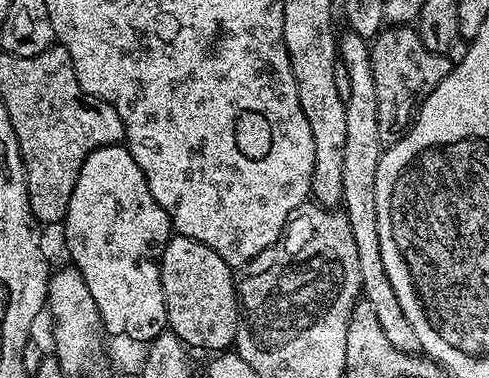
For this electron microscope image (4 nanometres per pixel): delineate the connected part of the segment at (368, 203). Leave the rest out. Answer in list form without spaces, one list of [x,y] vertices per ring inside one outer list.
[[[345,31],[338,40],[338,60],[350,74],[350,98],[344,100],[346,106],[346,146],[342,150],[342,211],[350,222],[350,234],[354,234],[354,246],[358,246],[358,270],[360,271],[360,291],[362,299],[370,302],[374,318],[382,325],[386,339],[398,350],[420,352],[418,334],[414,334],[402,306],[398,306],[398,296],[390,278],[386,278],[386,266],[382,266],[382,246],[378,242],[378,206],[374,198],[374,182],[378,178],[378,162],[382,145],[378,138],[378,90],[374,82],[372,49],[369,41],[358,34]]]

